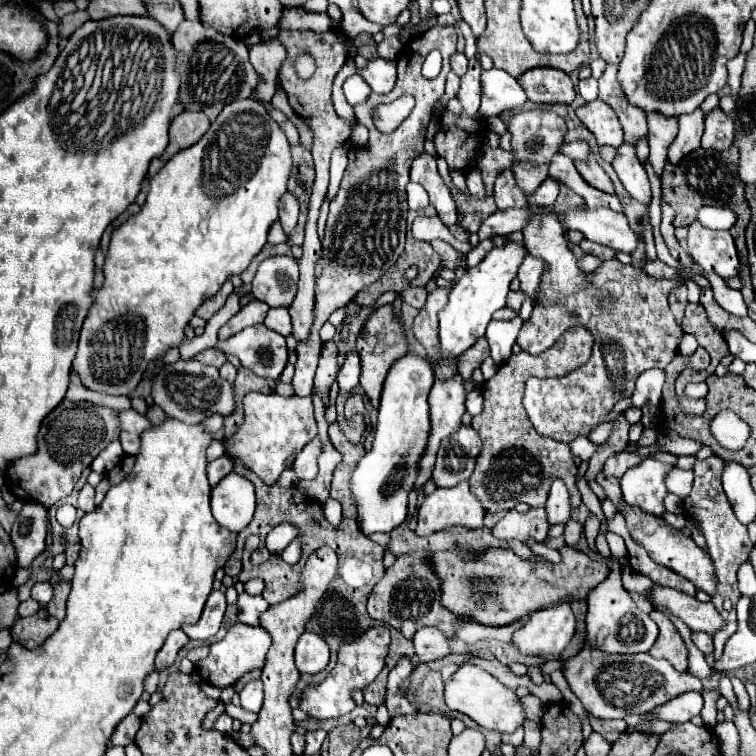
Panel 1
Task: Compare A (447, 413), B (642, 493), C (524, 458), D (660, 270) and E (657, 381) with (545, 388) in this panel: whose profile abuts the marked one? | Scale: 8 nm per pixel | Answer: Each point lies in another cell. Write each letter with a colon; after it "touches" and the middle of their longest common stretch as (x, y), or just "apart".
A: apart
B: apart
C: touches (553, 377)
D: touches (657, 277)
E: touches (640, 374)

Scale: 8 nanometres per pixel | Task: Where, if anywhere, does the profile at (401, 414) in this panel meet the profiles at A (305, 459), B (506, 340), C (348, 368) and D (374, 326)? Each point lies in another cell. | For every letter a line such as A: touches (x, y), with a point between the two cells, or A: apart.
A: apart
B: apart
C: apart
D: touches (386, 376)

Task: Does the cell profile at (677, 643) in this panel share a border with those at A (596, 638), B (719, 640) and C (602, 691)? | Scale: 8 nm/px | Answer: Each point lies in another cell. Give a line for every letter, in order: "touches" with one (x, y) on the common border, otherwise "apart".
A: touches (658, 631)
B: apart
C: touches (668, 661)

